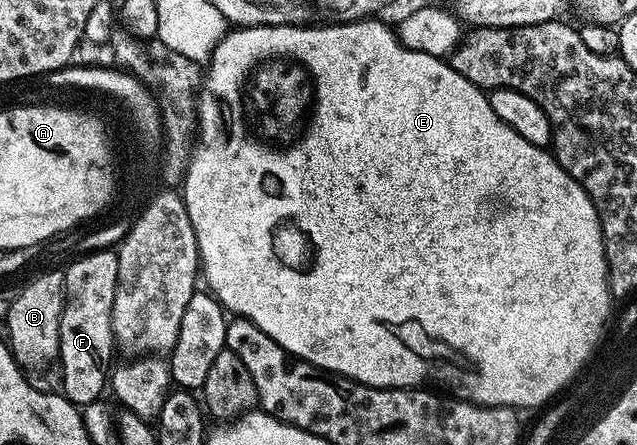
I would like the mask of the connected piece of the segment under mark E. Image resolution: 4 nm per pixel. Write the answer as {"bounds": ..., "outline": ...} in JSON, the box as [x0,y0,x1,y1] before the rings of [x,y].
{"bounds":[180,18,611,409],"outline":[[[378,18],[345,22],[261,24],[255,28],[238,26],[227,31],[210,55],[200,91],[196,96],[196,140],[197,136],[198,145],[193,145],[190,158],[186,162],[186,175],[180,185],[180,195],[186,203],[188,218],[196,234],[201,279],[204,284],[206,280],[205,287],[217,298],[227,313],[252,321],[257,328],[264,330],[264,334],[268,334],[268,338],[272,338],[280,348],[289,352],[295,361],[321,368],[324,372],[333,372],[335,376],[346,376],[349,380],[373,388],[433,386],[435,389],[445,390],[451,397],[468,400],[472,404],[484,404],[488,408],[533,409],[536,401],[542,400],[543,394],[548,394],[557,382],[580,364],[583,354],[590,350],[590,344],[597,341],[600,324],[611,319],[610,279],[606,269],[606,247],[602,241],[602,227],[598,221],[598,205],[593,204],[583,188],[559,166],[558,161],[547,149],[532,146],[532,142],[524,142],[524,138],[520,138],[520,134],[516,134],[512,126],[508,126],[496,116],[496,110],[492,110],[490,105],[490,97],[483,89],[461,76],[443,57],[404,47],[397,31]]]}

